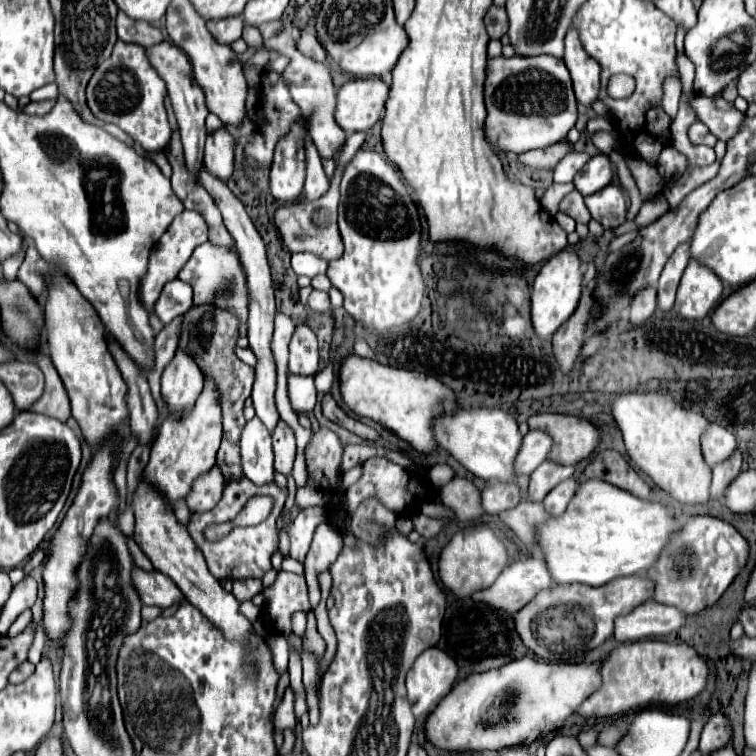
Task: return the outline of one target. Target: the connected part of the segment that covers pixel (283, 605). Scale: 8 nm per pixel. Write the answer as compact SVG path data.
M278 573L274 585L264 589L270 621L278 633L290 633L290 617L296 611L310 609L304 577L296 573Z

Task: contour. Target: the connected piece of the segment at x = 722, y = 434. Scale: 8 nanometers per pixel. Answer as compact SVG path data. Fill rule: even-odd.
M710 425L706 437L702 439L702 453L710 467L730 459L736 449L738 449L736 437L718 425Z

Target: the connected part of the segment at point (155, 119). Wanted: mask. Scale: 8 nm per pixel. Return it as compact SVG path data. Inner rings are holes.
M116 41L112 55L94 71L88 89L90 111L108 123L118 125L146 151L162 151L170 141L168 113L164 107L166 83L146 57L146 49L136 43Z

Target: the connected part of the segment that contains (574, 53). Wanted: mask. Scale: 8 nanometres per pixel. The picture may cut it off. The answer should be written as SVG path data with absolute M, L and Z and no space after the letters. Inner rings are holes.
M570 29L566 33L566 51L564 51L564 63L572 75L574 81L574 93L580 103L590 107L594 99L598 99L600 89L600 65L582 49L580 35L576 29Z

